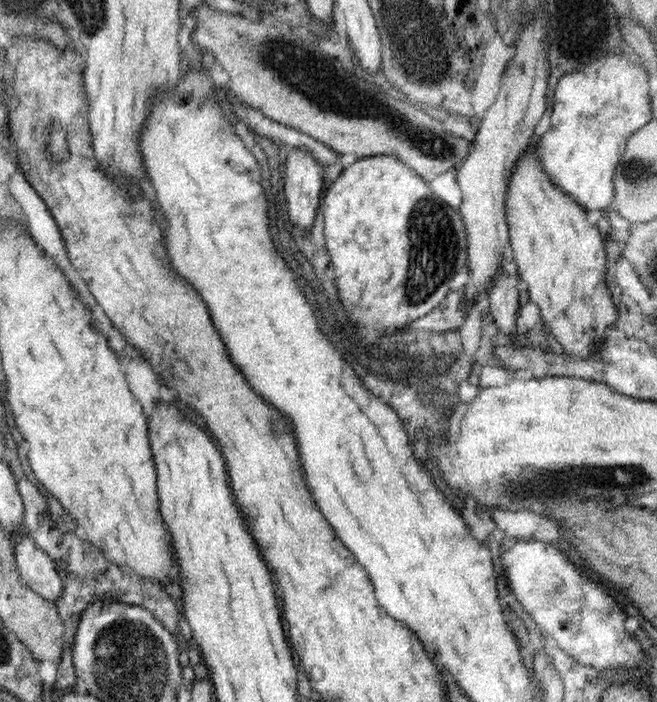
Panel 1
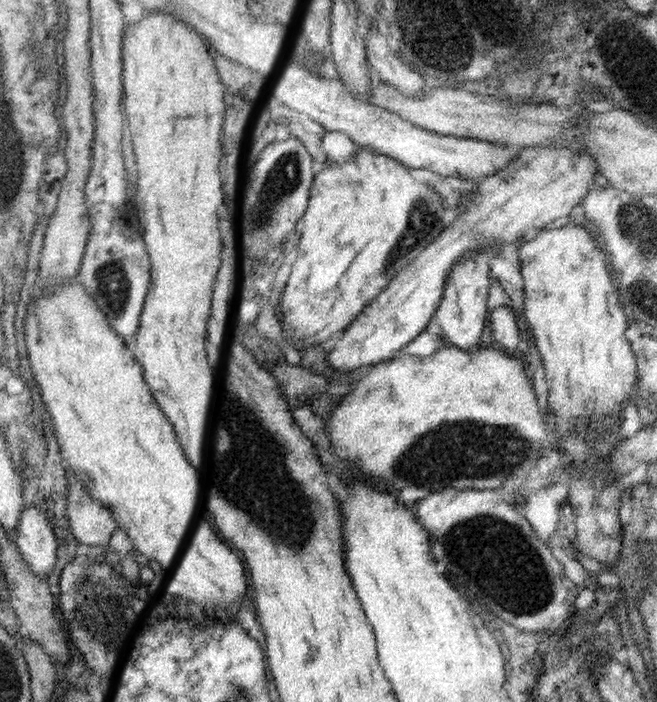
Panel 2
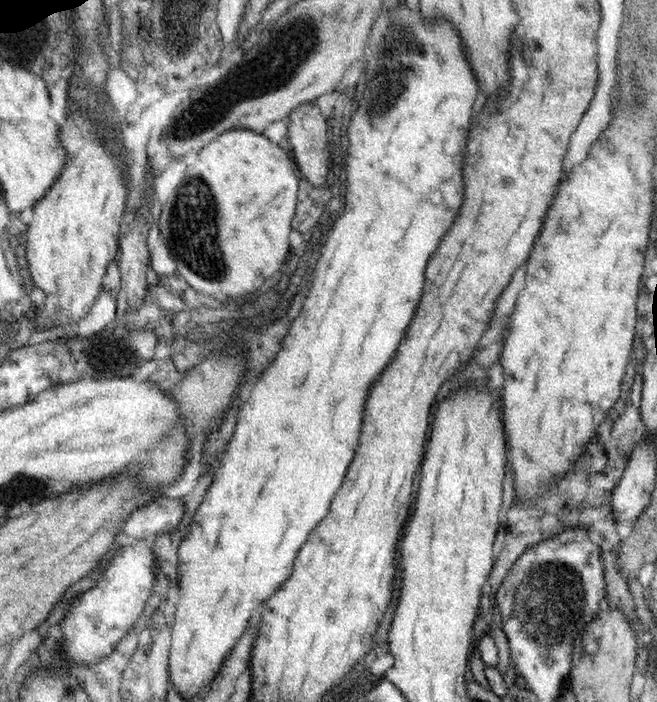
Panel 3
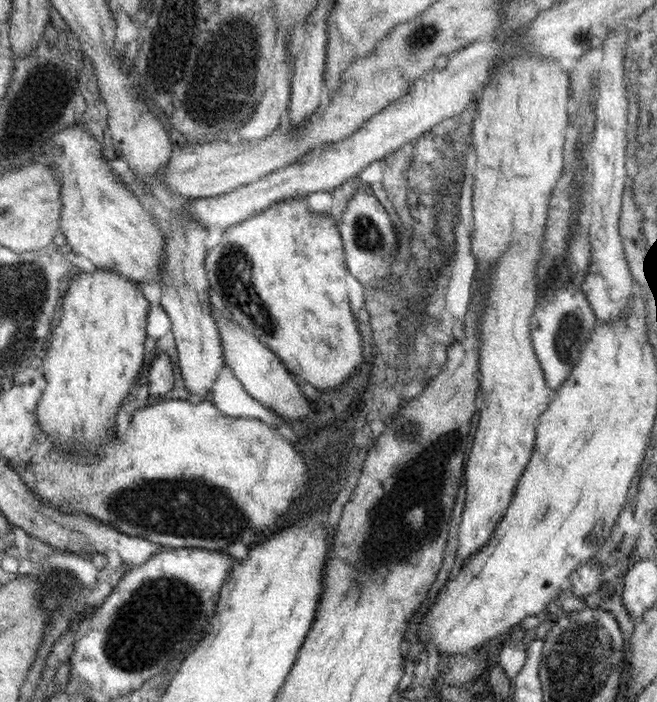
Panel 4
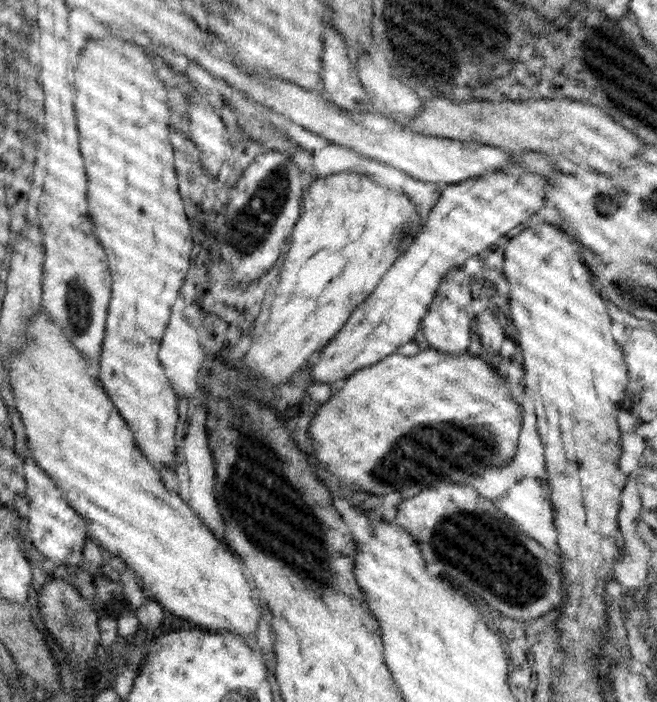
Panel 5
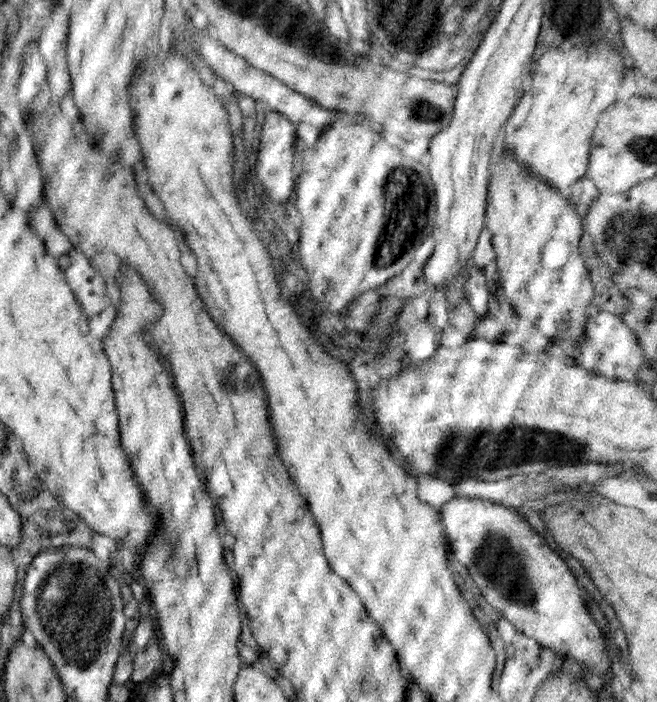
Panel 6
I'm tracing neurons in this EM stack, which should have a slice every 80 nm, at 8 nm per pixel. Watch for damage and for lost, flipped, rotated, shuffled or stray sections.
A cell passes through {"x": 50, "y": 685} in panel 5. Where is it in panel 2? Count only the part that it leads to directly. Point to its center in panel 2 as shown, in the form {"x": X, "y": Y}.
{"x": 29, "y": 594}

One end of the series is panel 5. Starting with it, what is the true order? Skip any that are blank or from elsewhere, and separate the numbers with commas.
5, 2, 4, 6, 1, 3

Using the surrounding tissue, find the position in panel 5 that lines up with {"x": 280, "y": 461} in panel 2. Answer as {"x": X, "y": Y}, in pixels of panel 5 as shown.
{"x": 281, "y": 470}

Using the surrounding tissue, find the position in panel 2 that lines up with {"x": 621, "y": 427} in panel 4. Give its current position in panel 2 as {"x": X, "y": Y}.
{"x": 58, "y": 367}

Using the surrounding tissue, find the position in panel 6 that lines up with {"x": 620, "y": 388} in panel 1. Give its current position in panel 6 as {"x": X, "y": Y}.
{"x": 582, "y": 359}

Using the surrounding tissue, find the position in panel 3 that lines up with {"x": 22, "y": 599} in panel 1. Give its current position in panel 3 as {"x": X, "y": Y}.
{"x": 647, "y": 525}

